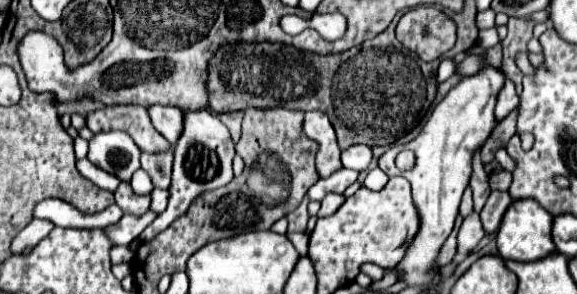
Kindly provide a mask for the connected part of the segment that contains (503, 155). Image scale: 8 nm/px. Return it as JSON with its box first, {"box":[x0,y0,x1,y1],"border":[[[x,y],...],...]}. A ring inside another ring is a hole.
{"box":[495,148,516,172],"border":[[[500,148],[496,151],[495,160],[500,164],[502,169],[513,172],[516,168],[514,160],[508,155],[505,148]]]}

